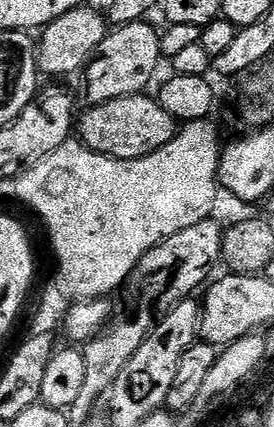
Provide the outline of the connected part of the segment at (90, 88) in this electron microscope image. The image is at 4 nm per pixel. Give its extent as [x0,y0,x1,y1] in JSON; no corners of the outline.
[81,20,163,105]

